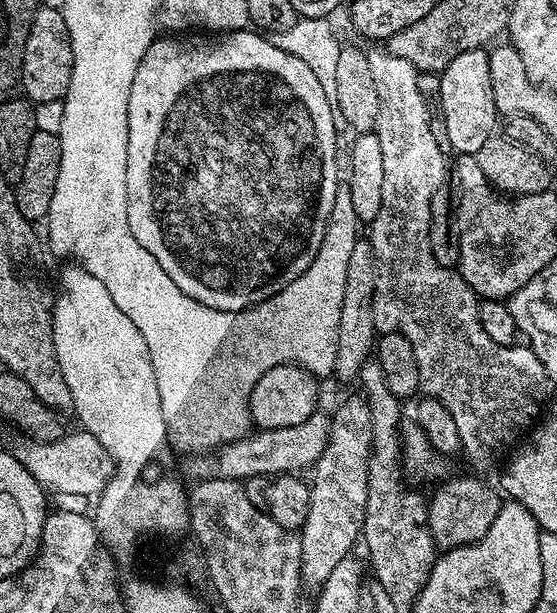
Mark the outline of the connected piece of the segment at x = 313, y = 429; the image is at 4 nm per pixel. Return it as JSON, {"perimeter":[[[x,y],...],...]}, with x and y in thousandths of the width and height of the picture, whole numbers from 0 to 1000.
{"perimeter":[[[567,669],[548,688],[533,695],[512,695],[497,701],[452,703],[417,724],[404,724],[399,731],[381,736],[377,742],[350,741],[341,746],[336,770],[345,785],[361,783],[427,783],[443,786],[449,777],[479,777],[492,780],[503,773],[530,773],[537,763],[557,765],[573,749],[591,721],[594,706],[594,679]]]}

